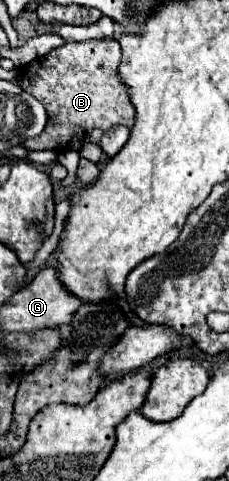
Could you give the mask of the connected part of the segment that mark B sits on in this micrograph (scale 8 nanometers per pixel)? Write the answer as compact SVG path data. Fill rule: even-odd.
M113 38L85 42L67 42L65 46L51 50L47 56L29 62L21 70L21 84L19 86L25 92L33 94L45 106L45 110L49 114L49 124L45 126L41 136L29 138L23 146L29 148L29 150L55 150L55 152L61 152L63 148L67 148L75 128L83 128L85 132L89 132L91 128L109 130L115 124L123 124L123 126L131 128L135 124L135 108L131 104L127 84L123 84L121 78L117 76L119 74L119 64L121 64L121 46ZM51 118L57 118L57 124L51 124Z

